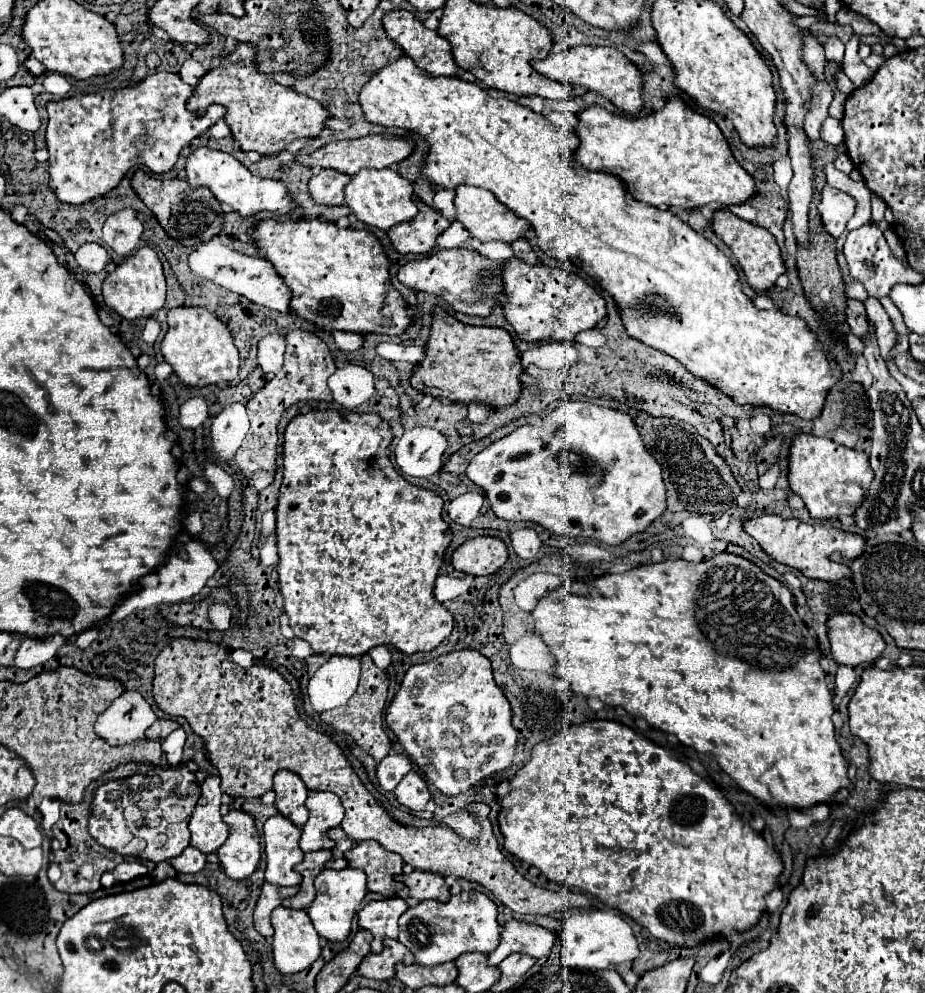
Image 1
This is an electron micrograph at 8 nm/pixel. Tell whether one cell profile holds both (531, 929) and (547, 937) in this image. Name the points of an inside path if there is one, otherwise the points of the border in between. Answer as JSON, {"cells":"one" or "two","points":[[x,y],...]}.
{"cells":"one","points":[[539,936]]}

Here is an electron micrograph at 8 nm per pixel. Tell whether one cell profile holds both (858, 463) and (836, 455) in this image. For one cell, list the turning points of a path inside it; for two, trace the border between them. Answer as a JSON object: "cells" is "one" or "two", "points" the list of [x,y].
{"cells":"one","points":[[853,468]]}

